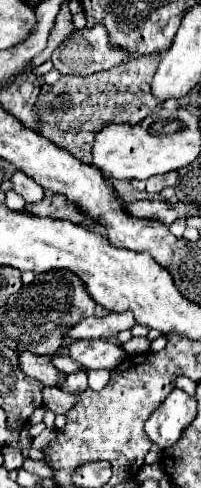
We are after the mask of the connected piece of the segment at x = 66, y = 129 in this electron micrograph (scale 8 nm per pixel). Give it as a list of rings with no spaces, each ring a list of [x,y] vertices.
[[[142,56],[140,60],[130,58],[124,66],[118,68],[110,68],[106,72],[96,72],[90,76],[60,76],[60,80],[56,84],[42,84],[38,102],[36,102],[36,112],[40,114],[40,134],[44,138],[48,138],[50,142],[54,142],[58,148],[68,150],[72,156],[80,156],[80,160],[84,164],[92,164],[92,144],[96,134],[108,126],[108,124],[140,124],[154,108],[160,108],[162,104],[156,104],[156,100],[152,100],[150,94],[150,82],[152,76],[158,68],[160,56],[152,56],[152,60],[148,60],[148,56]]]

